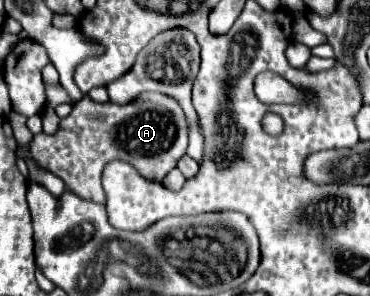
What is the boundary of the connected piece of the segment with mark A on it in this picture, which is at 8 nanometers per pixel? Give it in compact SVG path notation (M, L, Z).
M143 92L129 104L113 104L113 102L97 104L89 96L83 96L77 104L73 104L71 114L59 122L59 130L55 134L41 132L33 136L33 142L25 148L18 147L16 155L23 160L33 158L39 166L57 174L65 182L67 190L75 192L79 198L91 202L105 202L105 194L101 188L101 172L105 164L109 164L111 160L129 162L145 180L161 182L165 174L177 166L177 160L185 154L185 150L187 150L187 122L181 106L165 94Z

